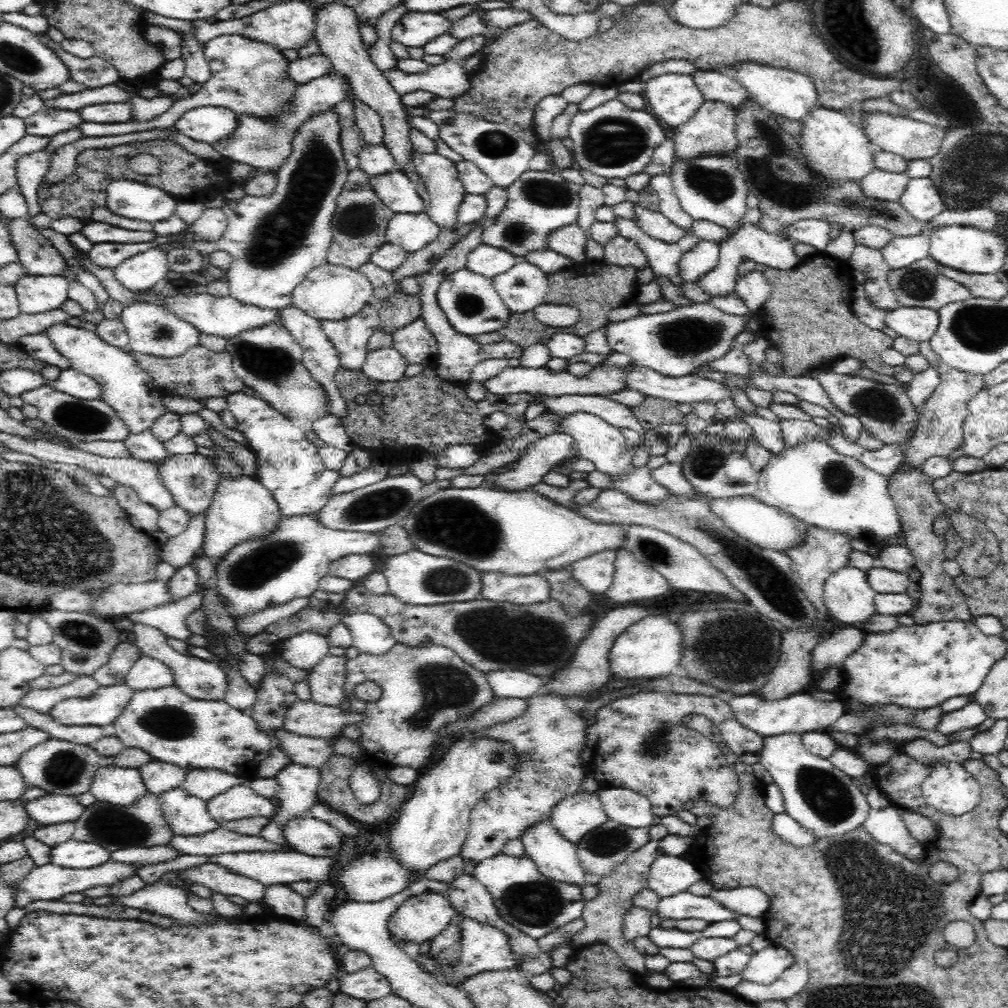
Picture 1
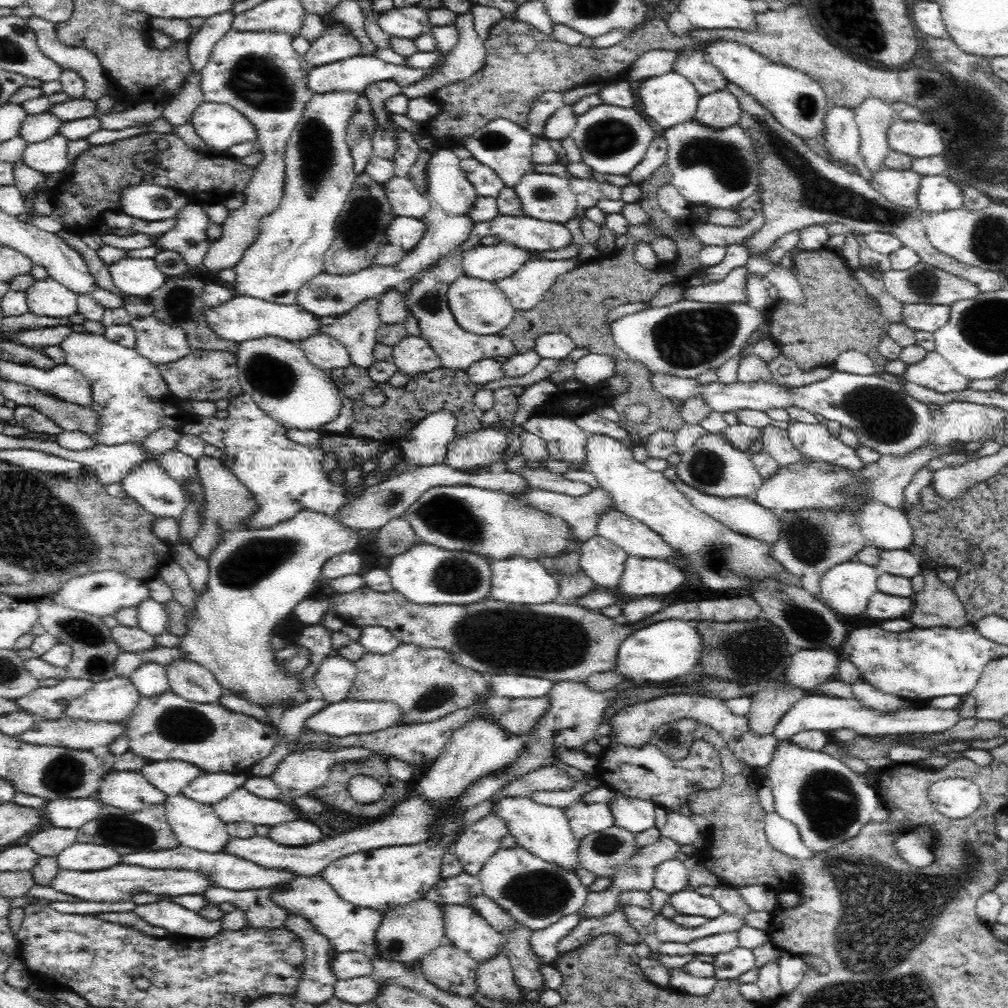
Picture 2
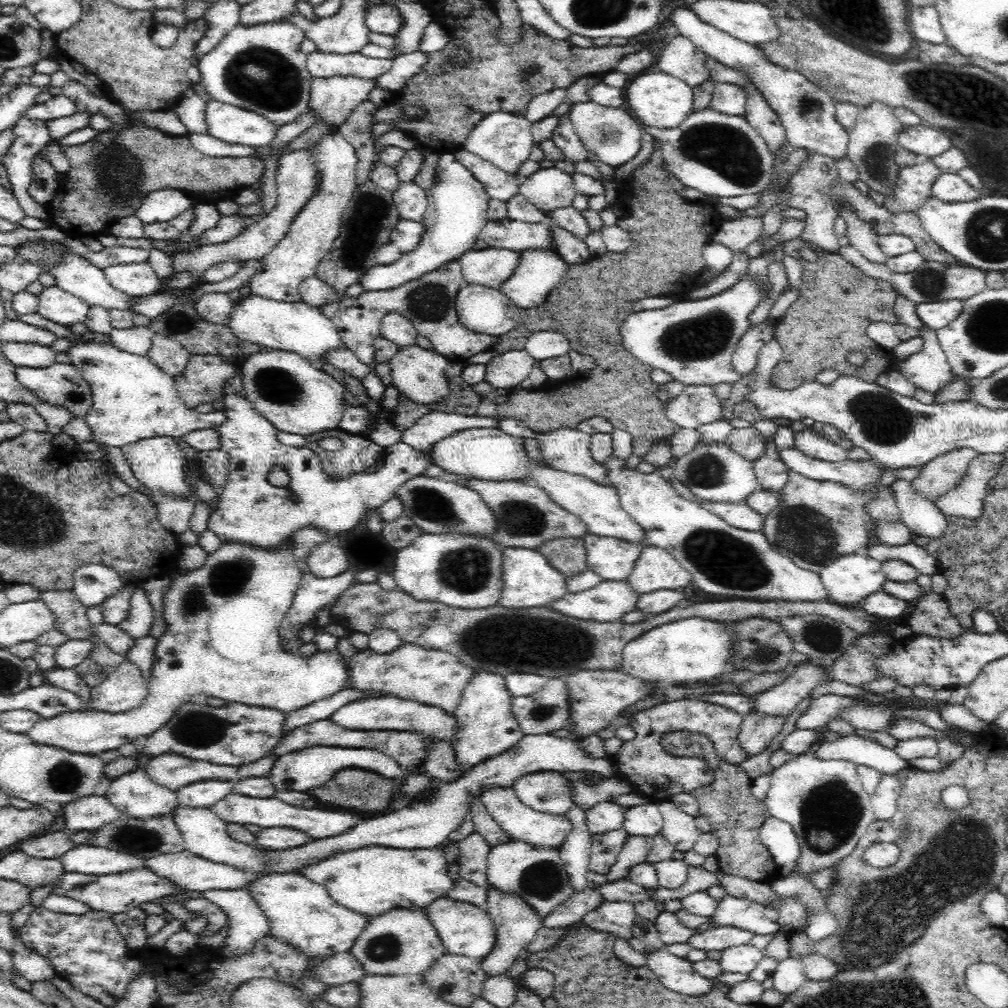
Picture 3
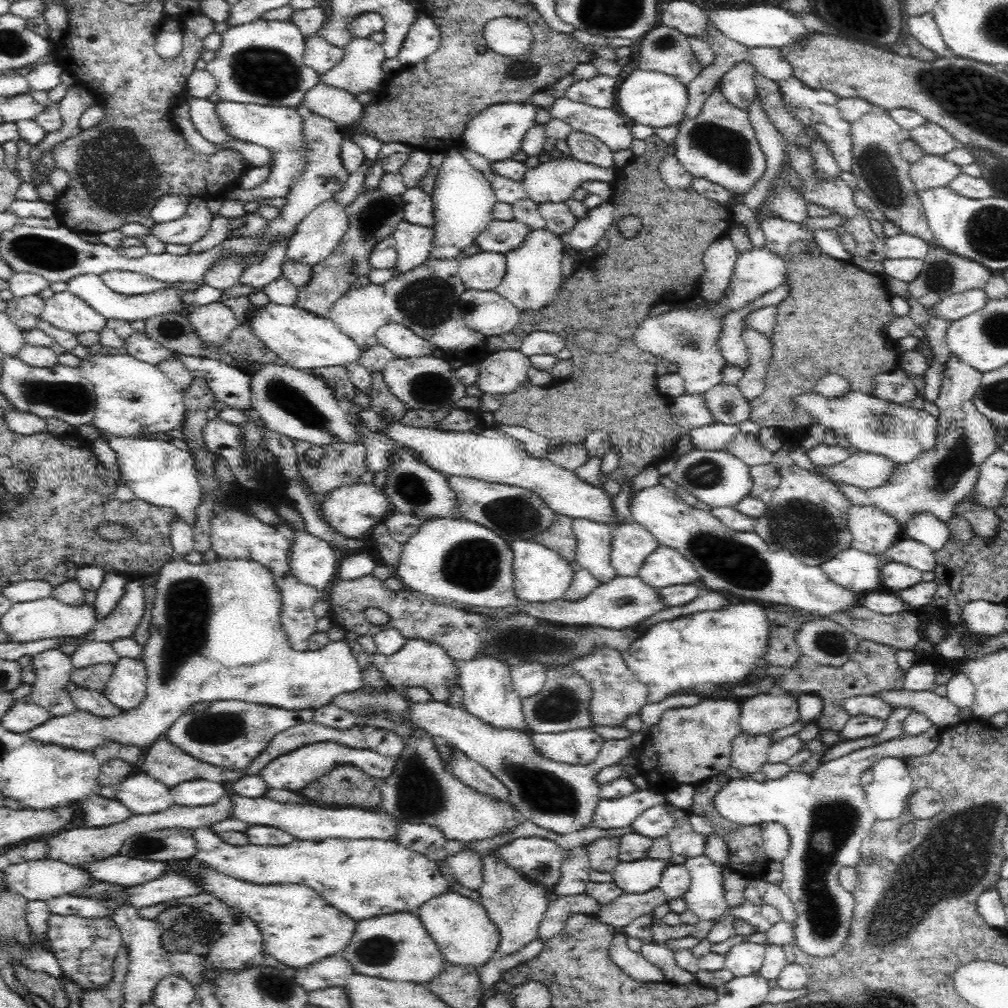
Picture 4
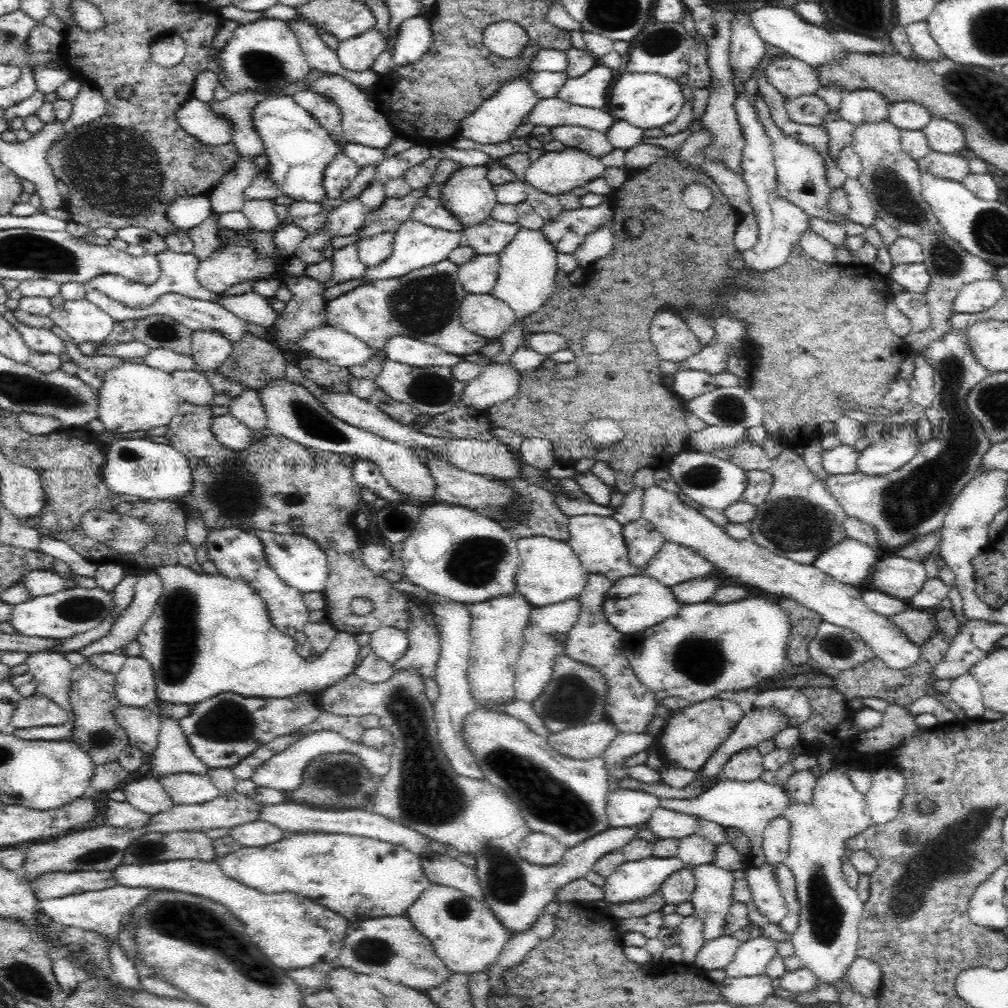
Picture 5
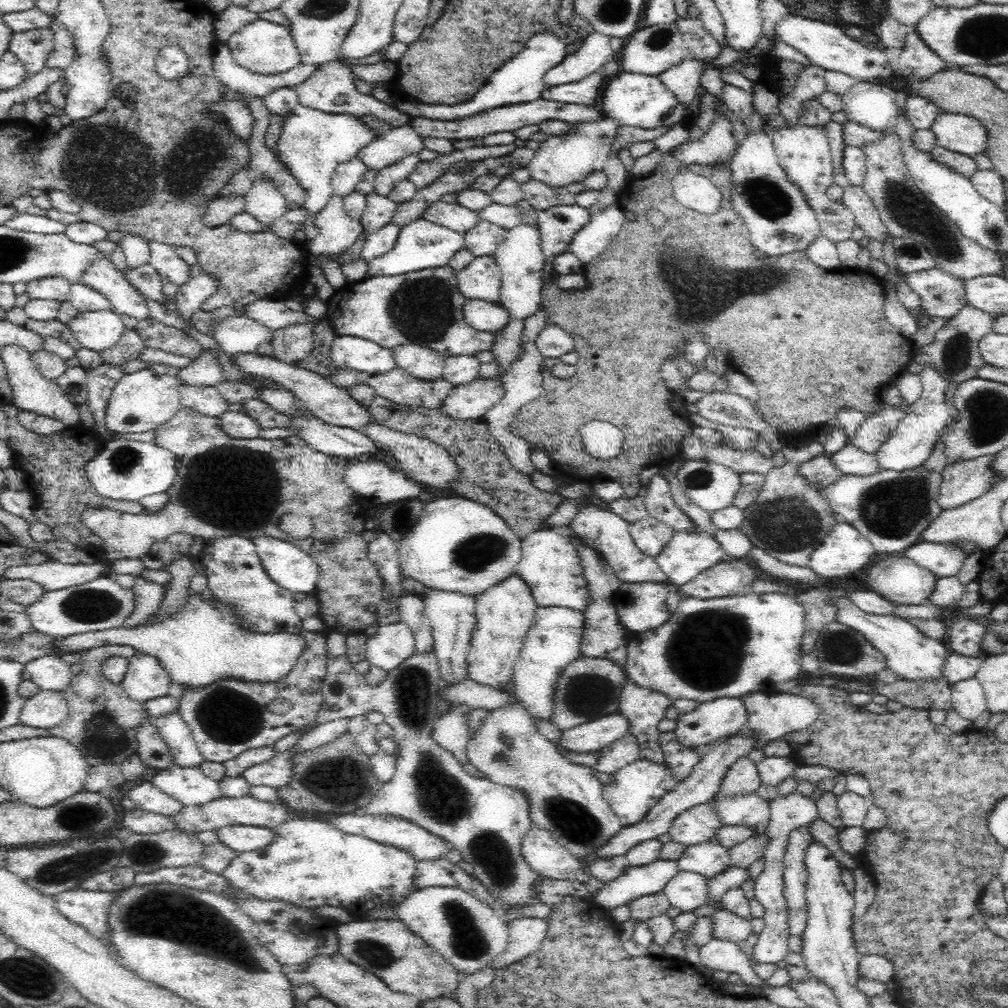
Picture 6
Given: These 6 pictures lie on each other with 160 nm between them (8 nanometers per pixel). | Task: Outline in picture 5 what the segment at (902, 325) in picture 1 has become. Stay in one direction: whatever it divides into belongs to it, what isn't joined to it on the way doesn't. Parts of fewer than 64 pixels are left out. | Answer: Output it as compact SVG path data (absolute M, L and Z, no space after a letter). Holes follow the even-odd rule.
M996 278L975 280L961 288L953 301L952 312L982 312L996 306L1006 296L1006 288Z

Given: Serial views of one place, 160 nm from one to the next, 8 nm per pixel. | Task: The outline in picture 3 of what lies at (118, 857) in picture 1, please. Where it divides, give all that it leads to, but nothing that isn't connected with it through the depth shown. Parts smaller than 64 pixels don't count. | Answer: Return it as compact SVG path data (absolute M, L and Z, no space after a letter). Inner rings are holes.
M187 850L154 856L154 858L148 858L145 862L152 872L160 876L161 879L170 881L172 885L176 885L176 887L180 888L180 892L192 891L203 893L209 890L242 889L246 884L250 884L252 880L256 880L259 877L258 875L238 870L226 864L204 860L204 858L200 858Z

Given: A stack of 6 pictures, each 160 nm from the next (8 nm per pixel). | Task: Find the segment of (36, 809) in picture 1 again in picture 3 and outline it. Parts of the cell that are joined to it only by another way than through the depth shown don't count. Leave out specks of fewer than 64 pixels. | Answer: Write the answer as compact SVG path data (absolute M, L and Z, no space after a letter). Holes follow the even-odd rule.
M101 795L73 800L66 803L63 809L66 831L98 830L122 816L122 812Z

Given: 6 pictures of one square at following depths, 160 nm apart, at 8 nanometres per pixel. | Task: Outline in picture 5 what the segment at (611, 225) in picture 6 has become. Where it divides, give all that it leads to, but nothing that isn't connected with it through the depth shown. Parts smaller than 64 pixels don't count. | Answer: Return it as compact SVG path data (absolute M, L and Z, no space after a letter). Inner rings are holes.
M611 223L596 228L584 236L584 242L575 250L575 257L580 265L587 268L593 261L610 254L613 248L614 231Z

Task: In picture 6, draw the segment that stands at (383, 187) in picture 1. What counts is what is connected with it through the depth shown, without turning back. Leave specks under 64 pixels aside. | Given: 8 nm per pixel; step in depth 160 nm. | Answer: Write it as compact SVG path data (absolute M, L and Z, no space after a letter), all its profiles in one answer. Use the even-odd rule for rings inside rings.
M441 200L431 204L423 218L460 234L468 232L481 220L479 211L470 210L457 202L446 203Z

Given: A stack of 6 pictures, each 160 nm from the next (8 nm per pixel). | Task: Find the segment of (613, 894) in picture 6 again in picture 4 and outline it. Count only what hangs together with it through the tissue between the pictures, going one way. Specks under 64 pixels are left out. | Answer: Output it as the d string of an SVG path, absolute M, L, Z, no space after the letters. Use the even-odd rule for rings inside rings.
M672 855L668 860L654 860L646 857L632 862L620 861L610 872L612 881L622 892L644 894L659 886L665 868L670 865L684 865L685 859Z

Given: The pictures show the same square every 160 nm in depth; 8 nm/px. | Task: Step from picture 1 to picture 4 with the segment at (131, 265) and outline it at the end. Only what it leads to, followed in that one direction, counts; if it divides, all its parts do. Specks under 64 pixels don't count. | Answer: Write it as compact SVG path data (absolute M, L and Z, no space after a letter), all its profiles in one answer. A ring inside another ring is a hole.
M110 271L100 275L107 288L122 296L142 296L160 290L168 290L176 285L131 272Z

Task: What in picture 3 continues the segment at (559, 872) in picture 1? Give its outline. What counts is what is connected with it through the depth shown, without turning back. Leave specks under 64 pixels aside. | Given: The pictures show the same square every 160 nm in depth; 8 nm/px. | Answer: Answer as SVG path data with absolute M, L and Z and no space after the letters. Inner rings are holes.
M484 786L478 797L485 806L484 813L492 817L512 840L522 840L538 848L558 849L574 828L567 816L544 815L532 811L520 802L513 787L510 786Z

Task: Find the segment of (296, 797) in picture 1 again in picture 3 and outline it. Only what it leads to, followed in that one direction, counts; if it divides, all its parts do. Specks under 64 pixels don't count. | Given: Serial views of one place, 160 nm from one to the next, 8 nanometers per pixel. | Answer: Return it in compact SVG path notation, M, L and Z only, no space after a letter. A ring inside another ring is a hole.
M313 746L290 754L283 754L274 760L272 767L267 778L276 790L294 790L305 793L308 789L325 784L344 768L358 768L374 772L378 776L396 781L406 774L392 757L383 752L369 748L342 748L340 746Z

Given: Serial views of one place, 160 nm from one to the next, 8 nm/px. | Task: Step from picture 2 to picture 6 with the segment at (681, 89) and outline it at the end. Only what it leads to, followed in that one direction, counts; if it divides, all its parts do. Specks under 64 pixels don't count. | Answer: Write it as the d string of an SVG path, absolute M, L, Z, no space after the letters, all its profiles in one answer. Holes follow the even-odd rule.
M620 72L605 83L602 92L602 109L605 116L616 120L620 126L633 126L646 130L660 127L662 120L679 103L664 84L657 80L657 76Z

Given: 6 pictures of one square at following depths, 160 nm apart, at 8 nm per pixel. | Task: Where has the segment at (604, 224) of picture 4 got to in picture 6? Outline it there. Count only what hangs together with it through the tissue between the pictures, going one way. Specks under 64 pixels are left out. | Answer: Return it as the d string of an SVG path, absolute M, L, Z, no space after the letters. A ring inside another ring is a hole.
M554 205L537 211L541 245L545 256L542 266L542 284L555 276L554 256L568 251L572 236L590 220L590 213L578 205Z

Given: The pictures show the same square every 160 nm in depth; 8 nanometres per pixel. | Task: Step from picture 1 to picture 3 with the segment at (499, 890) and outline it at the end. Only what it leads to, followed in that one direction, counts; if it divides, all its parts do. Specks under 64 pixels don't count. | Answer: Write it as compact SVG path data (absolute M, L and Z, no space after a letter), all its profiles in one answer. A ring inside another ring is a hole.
M511 840L506 844L491 846L487 856L488 884L500 889L500 892L511 892L523 898L544 918L573 893L563 866L559 849L538 848L522 840Z

